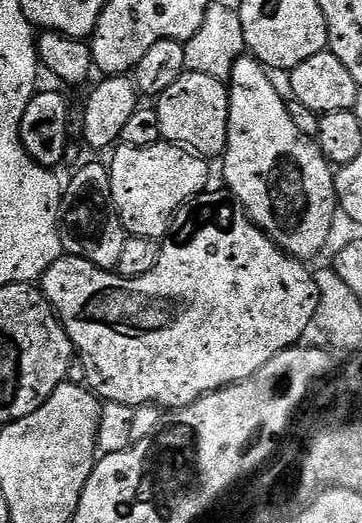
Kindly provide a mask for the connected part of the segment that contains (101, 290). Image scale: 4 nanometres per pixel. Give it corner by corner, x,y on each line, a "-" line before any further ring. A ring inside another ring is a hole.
206,192
197,195
192,202
185,203
173,215
173,224
169,227
167,237
161,242
159,264
155,264
151,272
138,278
123,278
116,272
100,270
98,266
82,258
62,256
59,260
55,260
55,264
51,264
51,268
47,268
47,272
39,280
39,285
45,298
57,311
57,317
65,325
65,331
73,341
73,349
79,355
79,362
85,365
84,381
98,398
106,403
118,402
121,406
129,406
128,408
155,405
166,411
176,412
199,400
204,394
213,394
216,390
222,390
224,386
247,380
247,376
259,372
259,368
263,368
263,364
270,362
281,350
287,350
290,346
300,343
305,330
314,325
319,308
317,280
314,271
312,269
309,271
305,266
308,265
302,259
292,258
280,246
276,246
249,219
245,207
236,198
225,192
222,194

